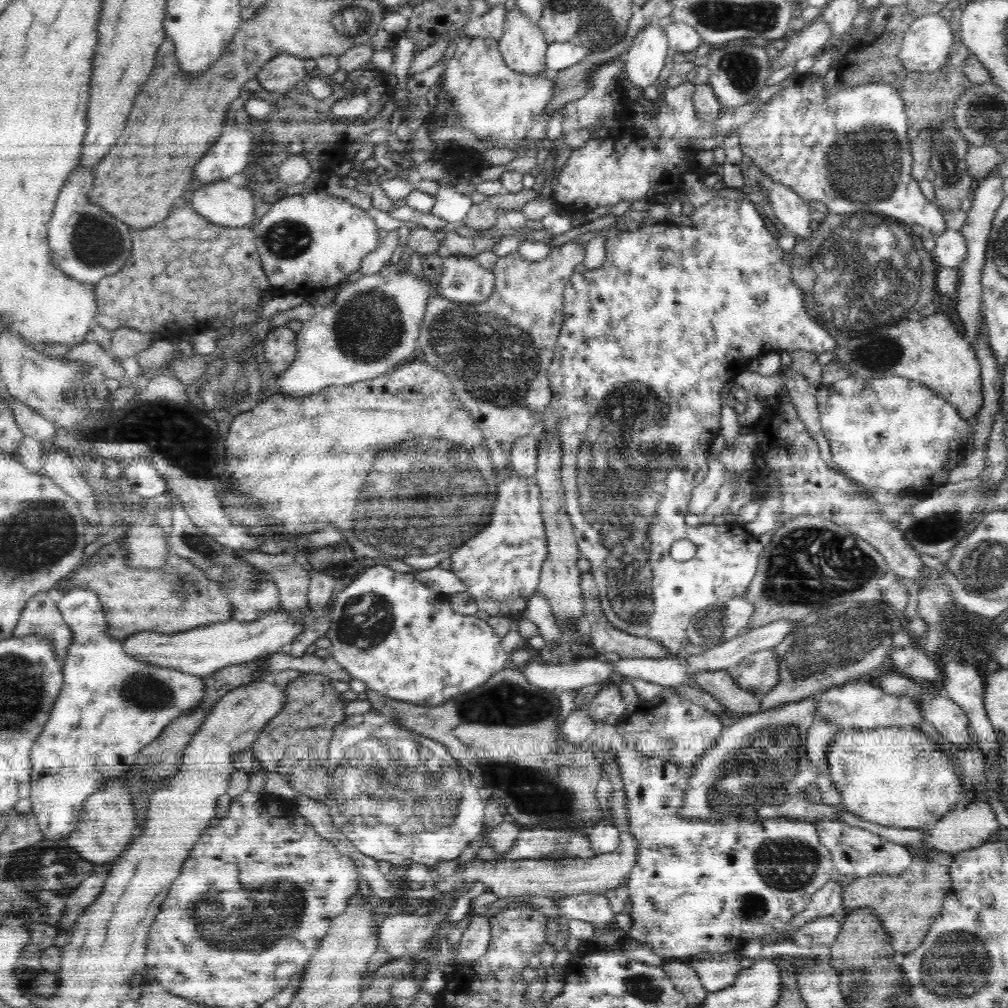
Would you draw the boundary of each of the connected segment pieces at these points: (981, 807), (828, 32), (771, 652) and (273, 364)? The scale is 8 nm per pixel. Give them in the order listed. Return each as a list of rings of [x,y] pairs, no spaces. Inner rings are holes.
[[[972,791],[972,797],[966,800],[958,800],[958,803],[946,816],[942,816],[936,824],[925,828],[924,831],[929,836],[922,842],[922,845],[928,845],[930,849],[952,853],[979,847],[986,844],[996,832],[1000,830],[1001,825],[996,820],[996,815],[992,807],[986,801],[980,801],[976,792]]]
[[[816,18],[801,31],[791,33],[786,38],[786,46],[782,52],[771,60],[770,70],[783,69],[788,65],[796,65],[802,57],[815,56],[820,49],[828,48],[832,36],[832,27],[822,18]]]
[[[760,649],[728,671],[740,688],[762,697],[771,692],[780,680],[776,649]]]
[[[281,326],[270,330],[264,343],[264,358],[270,364],[271,375],[283,373],[295,360],[297,334],[290,328]]]

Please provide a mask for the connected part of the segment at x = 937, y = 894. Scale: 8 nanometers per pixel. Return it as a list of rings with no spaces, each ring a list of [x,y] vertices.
[[[916,856],[913,858],[910,868],[899,875],[873,874],[854,879],[847,888],[843,889],[842,909],[838,917],[841,919],[841,917],[845,917],[846,914],[860,907],[870,907],[872,913],[882,923],[882,927],[886,929],[886,933],[890,935],[890,943],[892,943],[894,952],[909,953],[918,948],[925,936],[928,935],[928,930],[930,930],[930,926],[932,926],[934,920],[940,914],[945,896],[951,888],[952,879],[949,875],[949,867],[934,862],[922,865],[922,861]]]

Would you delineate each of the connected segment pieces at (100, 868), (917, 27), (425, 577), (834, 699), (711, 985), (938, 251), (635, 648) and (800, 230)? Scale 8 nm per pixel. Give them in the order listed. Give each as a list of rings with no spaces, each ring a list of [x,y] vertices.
[[[112,862],[94,866],[91,875],[84,879],[84,882],[65,900],[64,916],[61,917],[56,927],[66,930],[75,923],[75,920],[84,912],[84,908],[90,906],[102,892],[106,876],[110,874],[112,866],[114,866]]]
[[[926,15],[909,26],[898,57],[911,72],[934,74],[945,65],[952,45],[950,23],[940,15]]]
[[[436,567],[430,568],[430,570],[414,570],[411,575],[443,597],[468,591],[466,584],[454,572],[444,570],[444,568]]]
[[[869,680],[848,682],[820,692],[819,704],[816,708],[816,719],[826,719],[837,728],[871,729],[878,727],[914,727],[923,722],[919,701],[911,696],[893,696],[887,694],[878,684]]]
[[[735,952],[692,955],[687,963],[696,971],[708,993],[728,988],[742,969]]]
[[[946,229],[936,238],[932,256],[942,267],[960,267],[966,258],[966,239],[961,232]]]
[[[584,573],[581,576],[581,590],[584,598],[584,615],[582,618],[582,624],[585,627],[585,631],[590,635],[590,640],[592,641],[592,647],[596,648],[598,654],[616,652],[619,655],[626,658],[666,658],[672,657],[675,659],[683,659],[684,654],[672,654],[668,652],[663,644],[658,643],[656,640],[651,640],[645,637],[636,637],[626,632],[616,629],[604,615],[601,609],[599,600],[599,591],[597,588],[596,580],[592,573]]]
[[[773,182],[768,190],[769,202],[778,218],[796,237],[809,237],[812,234],[809,203],[802,200],[788,185]]]

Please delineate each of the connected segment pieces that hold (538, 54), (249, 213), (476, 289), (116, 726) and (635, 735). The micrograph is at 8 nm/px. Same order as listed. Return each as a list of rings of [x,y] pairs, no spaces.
[[[518,7],[506,13],[504,34],[498,45],[502,59],[515,72],[538,76],[547,70],[545,52],[548,41],[539,26]]]
[[[228,180],[201,186],[190,202],[201,216],[220,226],[246,227],[255,219],[257,198],[250,190],[235,187]]]
[[[452,255],[443,258],[438,278],[439,294],[461,303],[479,303],[488,300],[495,289],[492,270],[478,264],[475,257]]]
[[[74,588],[70,592],[66,592],[64,596],[55,597],[57,607],[62,612],[62,619],[64,623],[68,625],[70,633],[72,633],[72,640],[67,648],[67,655],[63,663],[63,684],[62,690],[60,690],[60,696],[56,700],[56,704],[53,705],[49,719],[44,725],[43,731],[40,736],[36,739],[34,746],[30,751],[31,763],[33,764],[31,772],[31,789],[30,789],[30,802],[32,803],[33,815],[36,817],[39,829],[42,832],[43,839],[49,840],[67,840],[68,836],[76,830],[76,825],[81,821],[83,815],[83,806],[86,799],[94,792],[98,792],[104,784],[108,784],[112,778],[124,777],[128,769],[131,768],[132,764],[137,762],[137,754],[150,744],[154,742],[160,732],[172,723],[172,720],[176,720],[178,716],[182,714],[190,714],[194,712],[200,702],[204,699],[206,686],[204,679],[201,676],[190,675],[184,671],[178,671],[176,669],[158,667],[156,665],[148,665],[144,661],[134,659],[132,655],[128,655],[124,651],[124,643],[121,640],[114,640],[109,635],[109,623],[106,617],[106,612],[102,609],[102,601],[92,591],[85,590],[84,588]]]
[[[665,687],[655,698],[640,698],[628,704],[615,726],[623,742],[640,754],[692,769],[692,772],[706,750],[716,744],[724,729],[718,715],[679,696],[672,687]]]

